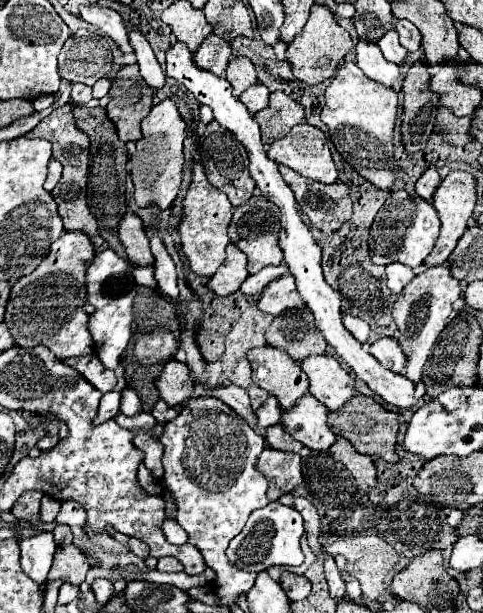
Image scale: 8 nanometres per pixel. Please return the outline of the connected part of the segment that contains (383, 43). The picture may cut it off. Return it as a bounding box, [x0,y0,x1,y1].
[378,30,408,64]

